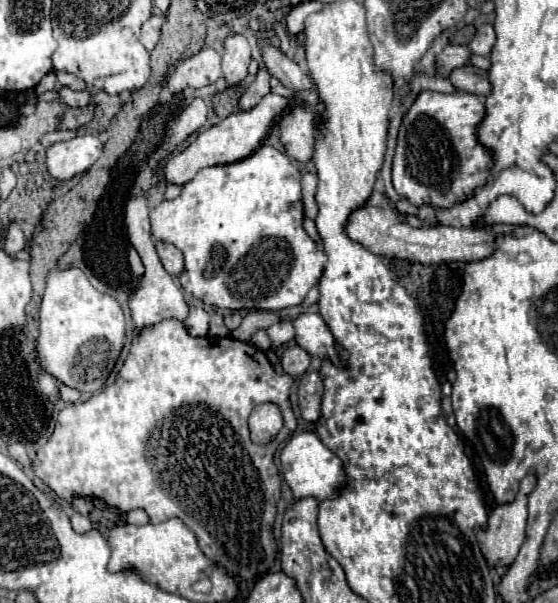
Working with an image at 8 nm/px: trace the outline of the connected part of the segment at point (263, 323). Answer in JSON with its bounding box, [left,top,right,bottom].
[232,311,282,341]

